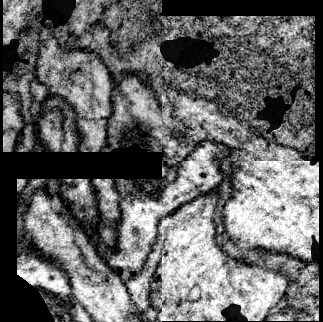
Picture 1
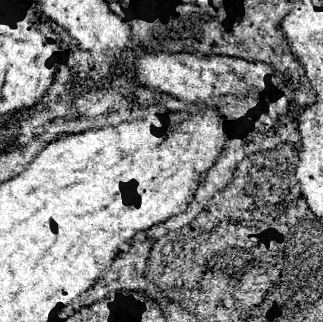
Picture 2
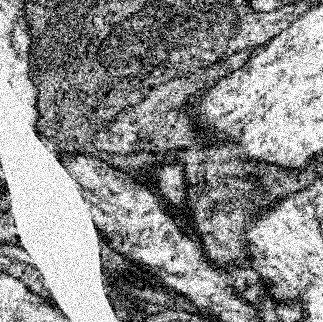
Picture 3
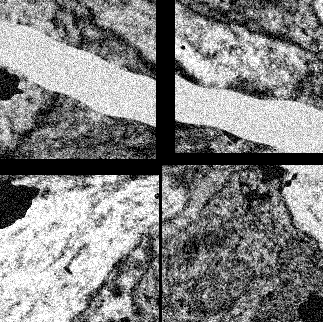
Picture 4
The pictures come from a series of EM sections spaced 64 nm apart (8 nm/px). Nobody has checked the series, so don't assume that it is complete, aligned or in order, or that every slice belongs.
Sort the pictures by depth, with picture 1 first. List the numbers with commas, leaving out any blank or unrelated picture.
1, 3, 4, 2

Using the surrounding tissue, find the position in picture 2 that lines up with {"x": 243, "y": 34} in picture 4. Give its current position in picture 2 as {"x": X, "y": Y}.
{"x": 209, "y": 61}

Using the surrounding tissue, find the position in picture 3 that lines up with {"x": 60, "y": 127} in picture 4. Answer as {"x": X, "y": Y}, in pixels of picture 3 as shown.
{"x": 254, "y": 223}

